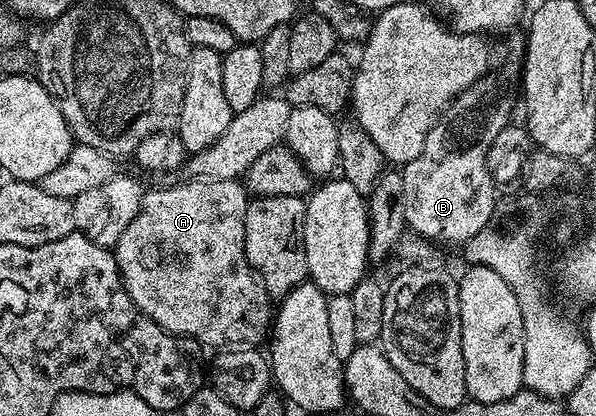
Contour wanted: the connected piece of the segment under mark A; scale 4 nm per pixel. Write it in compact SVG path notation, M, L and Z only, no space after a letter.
M192 178L187 181L161 190L149 189L140 201L140 211L126 224L126 232L122 232L114 247L124 290L137 308L168 334L193 338L204 348L220 348L225 344L236 348L259 347L259 342L269 337L274 302L246 256L244 225L249 191L236 180Z

